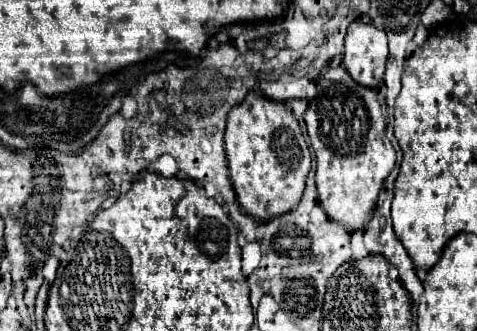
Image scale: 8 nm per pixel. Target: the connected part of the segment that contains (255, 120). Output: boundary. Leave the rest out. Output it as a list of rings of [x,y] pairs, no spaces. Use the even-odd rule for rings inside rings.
[[[249,92],[245,100],[229,112],[225,152],[233,190],[247,214],[265,222],[297,206],[311,168],[311,154],[297,118],[283,102]]]

